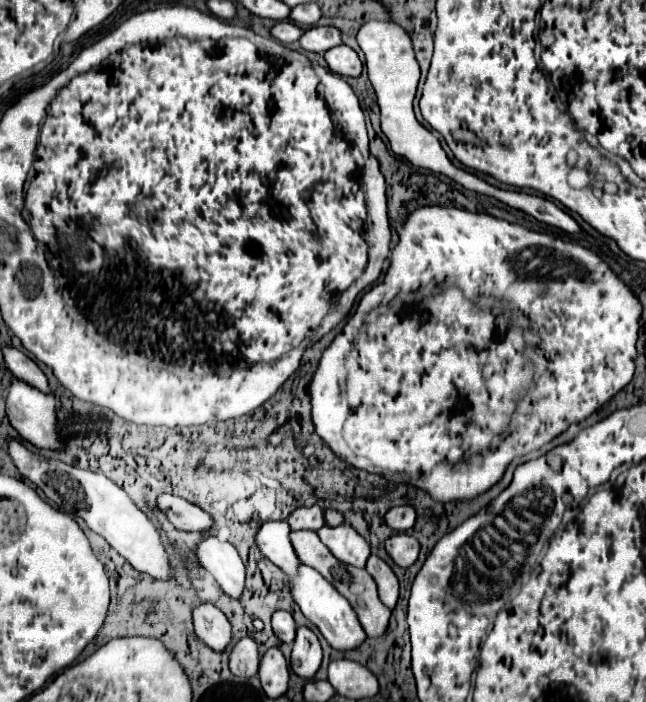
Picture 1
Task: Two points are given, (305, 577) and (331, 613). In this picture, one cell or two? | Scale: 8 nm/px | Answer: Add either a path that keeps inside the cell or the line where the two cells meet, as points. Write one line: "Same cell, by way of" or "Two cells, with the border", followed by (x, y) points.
Same cell, by way of (314, 595)

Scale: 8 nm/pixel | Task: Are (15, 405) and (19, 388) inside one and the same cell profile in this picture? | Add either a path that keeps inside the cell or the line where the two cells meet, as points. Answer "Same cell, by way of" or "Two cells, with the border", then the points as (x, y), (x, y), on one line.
Same cell, by way of (16, 397)

